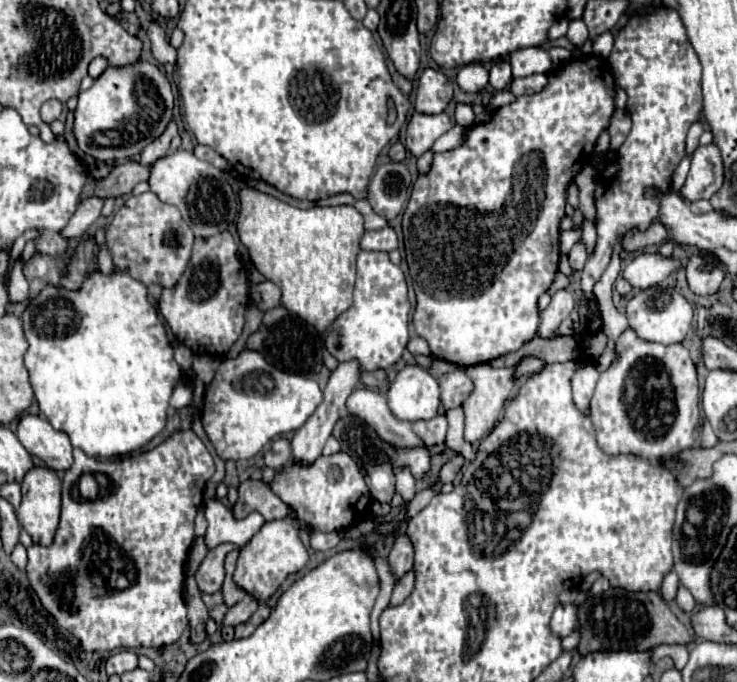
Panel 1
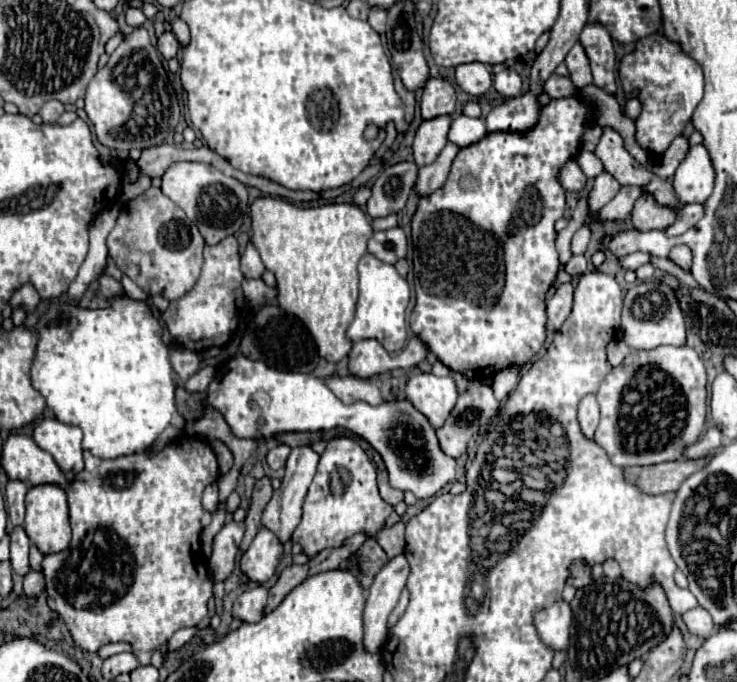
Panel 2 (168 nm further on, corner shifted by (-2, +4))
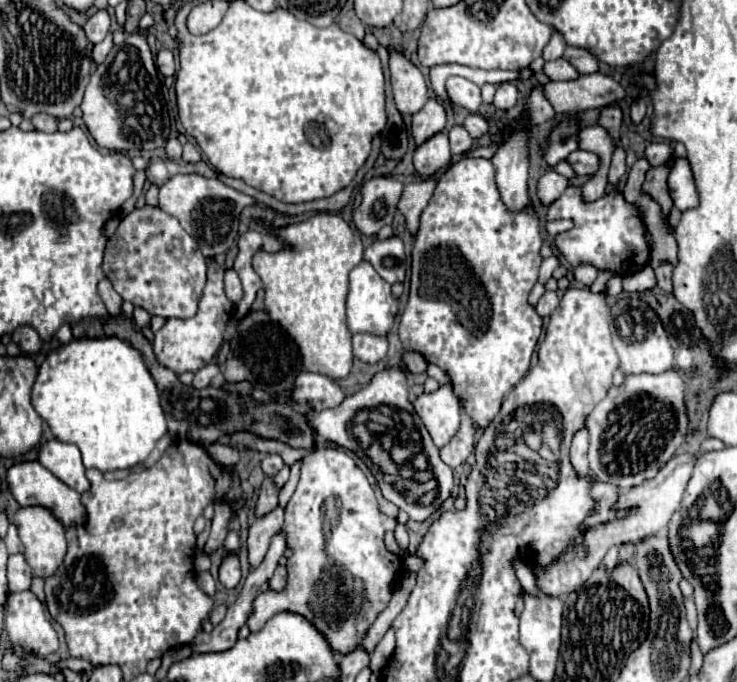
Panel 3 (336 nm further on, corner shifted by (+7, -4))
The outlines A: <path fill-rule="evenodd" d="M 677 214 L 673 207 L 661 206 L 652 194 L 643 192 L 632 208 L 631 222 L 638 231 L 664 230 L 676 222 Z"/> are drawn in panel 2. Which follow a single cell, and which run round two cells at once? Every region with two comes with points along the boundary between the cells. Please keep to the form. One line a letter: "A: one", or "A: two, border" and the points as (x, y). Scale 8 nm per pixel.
A: one

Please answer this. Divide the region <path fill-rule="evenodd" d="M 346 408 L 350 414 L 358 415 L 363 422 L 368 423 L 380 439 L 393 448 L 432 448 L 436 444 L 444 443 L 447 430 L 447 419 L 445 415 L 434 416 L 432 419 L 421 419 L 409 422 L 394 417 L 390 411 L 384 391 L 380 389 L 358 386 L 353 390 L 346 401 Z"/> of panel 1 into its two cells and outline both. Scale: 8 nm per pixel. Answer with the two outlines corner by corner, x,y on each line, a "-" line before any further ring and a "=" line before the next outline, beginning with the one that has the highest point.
358,386
348,397
346,408
350,414
368,423
390,449
427,448
412,431
411,422
394,417
380,389
=
445,415
434,416
432,419
421,419
411,422
412,431
418,435
419,439
432,448
436,444
444,443
447,430
447,419

